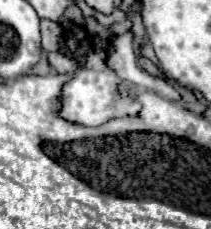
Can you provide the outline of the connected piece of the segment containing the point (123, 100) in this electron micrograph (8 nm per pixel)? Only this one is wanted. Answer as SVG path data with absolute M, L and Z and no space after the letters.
M83 28L65 30L65 38L73 38L77 42L75 60L77 60L79 68L71 74L67 84L63 84L63 88L61 88L59 116L63 116L67 122L79 124L79 126L101 126L107 120L113 120L119 116L137 116L141 104L131 94L135 90L135 86L131 86L129 82L121 80L115 74L115 70L107 64L105 50L91 48Z

